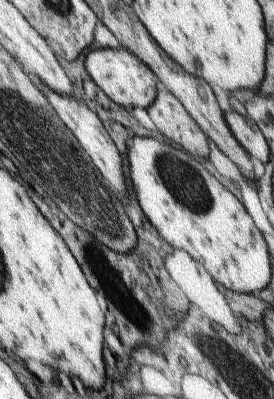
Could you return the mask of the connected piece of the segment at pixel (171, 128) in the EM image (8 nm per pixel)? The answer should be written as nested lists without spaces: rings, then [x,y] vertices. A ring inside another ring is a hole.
[[[159,87],[147,112],[157,130],[199,160],[206,160],[212,143],[183,103],[167,89]]]

